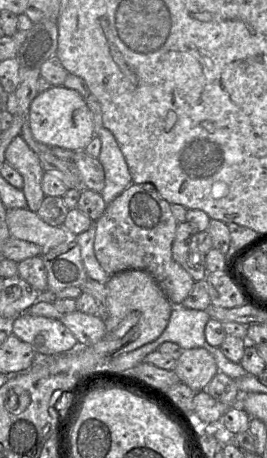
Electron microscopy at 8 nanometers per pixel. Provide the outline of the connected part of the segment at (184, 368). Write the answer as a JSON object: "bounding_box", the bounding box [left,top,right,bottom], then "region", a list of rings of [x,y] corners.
{"bounding_box":[174,348,218,391],"region":[[[204,348],[184,350],[176,360],[174,372],[180,382],[193,391],[203,390],[218,373],[213,356]]]}

